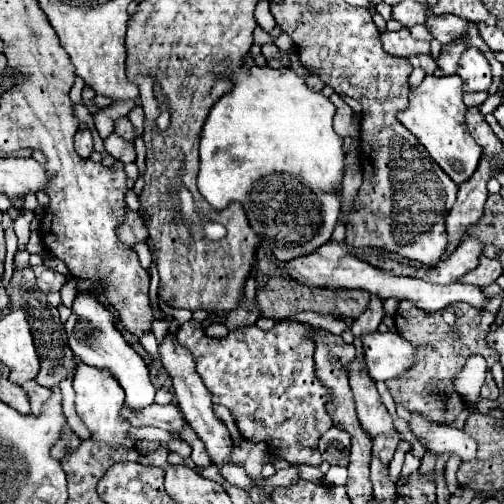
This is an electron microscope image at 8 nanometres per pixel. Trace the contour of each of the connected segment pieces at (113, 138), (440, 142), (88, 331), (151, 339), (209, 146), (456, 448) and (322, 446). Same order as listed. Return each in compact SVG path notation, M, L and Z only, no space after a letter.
M111 134L107 140L105 140L105 150L119 162L127 164L127 162L135 162L137 154L135 154L135 146L133 142L127 142L123 140L119 134Z
M427 74L419 86L409 88L409 106L397 112L397 120L409 132L413 132L413 136L417 136L417 140L427 148L431 158L443 168L443 172L455 184L469 180L481 158L479 144L465 130L467 106L463 104L461 96L463 96L463 84L457 74L445 78L435 78Z
M77 294L71 306L71 316L65 322L65 332L73 354L77 354L85 364L107 368L125 390L125 404L133 410L143 410L155 398L155 386L149 380L149 370L143 358L125 342L123 334L115 328L113 314L91 294Z
M152 332L145 334L141 339L140 342L145 350L152 355L153 357L159 357L158 352L158 343L153 335Z
M245 64L239 66L239 70L233 74L229 74L229 78L233 80L233 86L227 94L223 94L211 108L207 122L203 126L203 134L201 134L201 166L199 166L199 192L203 194L203 198L217 210L223 210L229 202L241 202L245 208L245 214L251 222L251 228L261 236L267 238L265 250L269 250L277 260L291 260L297 256L303 256L307 252L313 252L315 248L319 248L321 244L329 242L333 228L337 224L339 218L339 198L335 194L335 188L341 184L343 180L343 166L345 166L345 156L343 156L343 138L333 130L333 116L335 116L335 106L333 102L323 94L323 92L315 92L307 86L305 78L301 78L299 74L295 74L291 68L287 70L273 70L269 66L251 66L245 68Z
M411 414L409 428L415 436L423 438L427 450L433 454L459 454L461 460L475 460L477 444L463 430L451 428L447 424L433 424L421 418L421 414Z
M337 426L329 428L319 440L319 452L323 460L327 460L329 464L347 466L349 450L351 450L351 436L347 436L347 432Z

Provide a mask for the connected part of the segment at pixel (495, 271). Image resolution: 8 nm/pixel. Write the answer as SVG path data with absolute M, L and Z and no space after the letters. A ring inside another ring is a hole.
M479 256L477 268L467 272L465 276L459 278L461 284L473 284L473 286L489 286L501 276L501 264L497 260L491 260L487 256Z

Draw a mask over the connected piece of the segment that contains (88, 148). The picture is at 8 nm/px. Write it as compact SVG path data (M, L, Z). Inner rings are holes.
M79 130L75 134L75 152L81 158L89 158L89 154L93 152L93 138L91 138L89 130Z

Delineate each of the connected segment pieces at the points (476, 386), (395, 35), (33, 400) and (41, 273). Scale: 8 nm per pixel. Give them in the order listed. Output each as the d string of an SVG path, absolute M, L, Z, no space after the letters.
M471 356L467 358L457 378L453 378L457 392L465 398L465 402L477 404L481 400L481 386L485 380L485 372L487 372L487 366L485 366L483 356Z
M401 28L397 32L389 32L383 30L379 32L381 42L385 52L389 52L391 56L415 56L415 54L429 54L429 42L421 42L421 40L413 40L409 28Z
M35 380L21 384L21 388L25 390L25 394L27 394L27 398L29 398L29 404L31 404L33 414L39 416L39 414L41 414L41 402L45 402L47 396L51 396L51 390L39 386Z
M41 264L41 266L35 268L35 276L37 276L39 290L43 290L45 294L47 292L59 292L59 288L67 282L67 278L63 274L47 268L45 264Z

